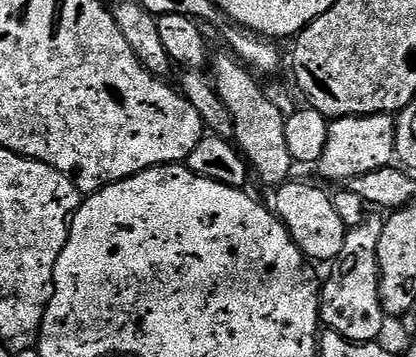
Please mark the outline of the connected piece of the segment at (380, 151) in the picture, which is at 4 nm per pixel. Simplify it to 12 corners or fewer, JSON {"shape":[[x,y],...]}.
{"shape":[[394,115],[333,120],[316,164],[348,185],[395,162]]}

